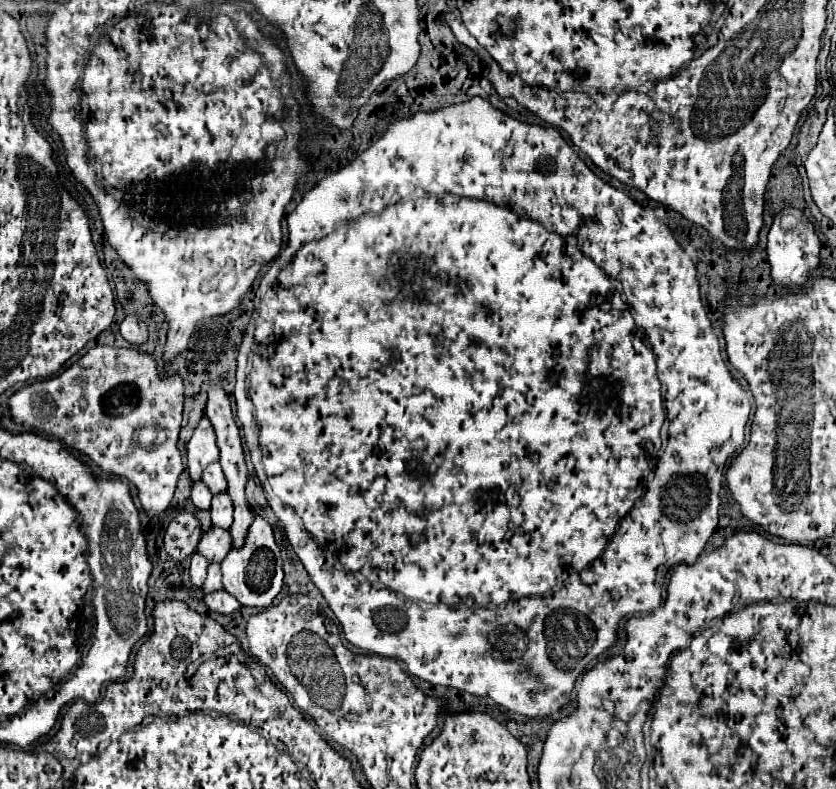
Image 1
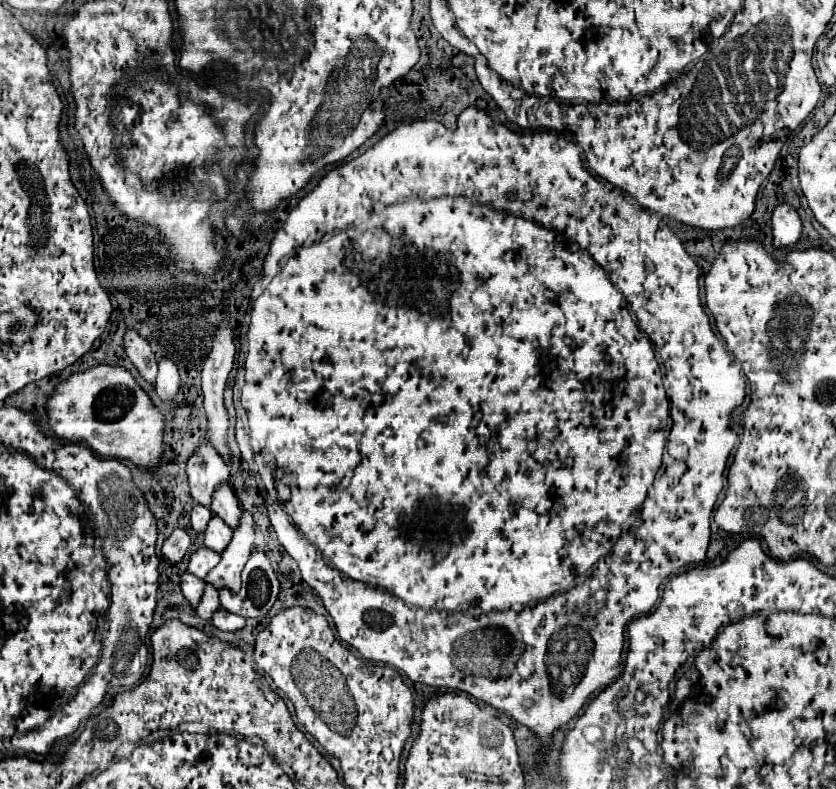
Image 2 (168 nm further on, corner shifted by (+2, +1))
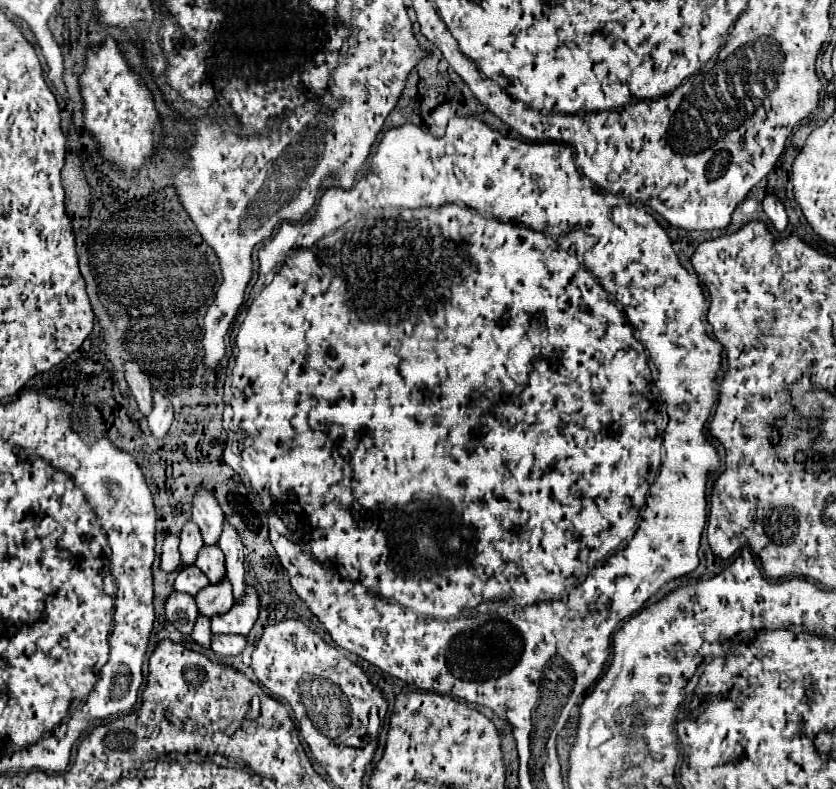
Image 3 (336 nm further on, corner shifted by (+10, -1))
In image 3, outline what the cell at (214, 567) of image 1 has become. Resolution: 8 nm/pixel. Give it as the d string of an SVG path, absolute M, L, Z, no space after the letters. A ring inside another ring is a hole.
M199 616L197 618L191 638L193 638L193 642L197 642L203 648L209 648L211 646L211 624L209 624L209 620L205 616Z

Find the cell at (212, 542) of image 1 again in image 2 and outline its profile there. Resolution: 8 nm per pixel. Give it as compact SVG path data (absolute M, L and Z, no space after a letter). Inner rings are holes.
M201 546L197 552L191 554L187 570L193 572L197 578L205 578L205 574L209 574L209 570L217 566L217 562L219 562L219 554L213 554L213 550L205 550Z

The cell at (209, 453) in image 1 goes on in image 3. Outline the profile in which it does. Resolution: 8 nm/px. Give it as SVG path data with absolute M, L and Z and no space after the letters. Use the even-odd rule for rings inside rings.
M197 490L195 498L193 498L193 522L199 526L201 534L203 534L203 542L207 546L215 546L219 536L221 536L221 528L223 528L223 512L217 504L217 500L213 498L211 492L207 490Z

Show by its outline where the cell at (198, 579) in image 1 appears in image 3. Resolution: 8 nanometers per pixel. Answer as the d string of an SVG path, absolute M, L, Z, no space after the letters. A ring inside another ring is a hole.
M173 592L169 596L169 600L165 604L165 614L167 614L167 620L185 636L189 636L193 632L193 624L199 616L193 596L179 594L179 592Z

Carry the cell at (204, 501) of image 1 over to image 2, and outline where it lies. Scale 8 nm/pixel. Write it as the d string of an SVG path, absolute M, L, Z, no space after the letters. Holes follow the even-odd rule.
M199 502L193 504L193 510L191 510L191 526L195 532L205 532L205 526L207 522L211 520L211 508L207 506L201 506Z

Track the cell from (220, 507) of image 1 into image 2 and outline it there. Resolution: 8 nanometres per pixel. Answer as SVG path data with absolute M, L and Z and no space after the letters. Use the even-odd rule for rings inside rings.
M213 516L213 520L209 520L207 530L205 530L205 546L215 550L215 552L223 552L225 546L231 540L233 530L229 530L229 526L225 526L225 522L221 522L221 518Z

